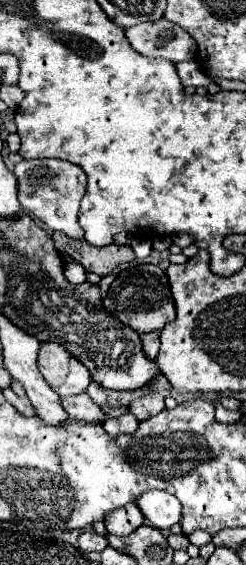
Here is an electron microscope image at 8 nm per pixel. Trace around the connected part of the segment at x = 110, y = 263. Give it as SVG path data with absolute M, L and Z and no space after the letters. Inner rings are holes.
M56 231L52 239L60 253L68 253L86 271L92 271L100 277L110 275L112 269L116 269L120 263L128 263L134 259L134 251L126 245L118 247L112 243L106 247L96 247L96 245L88 245L86 239L70 239L60 231Z

